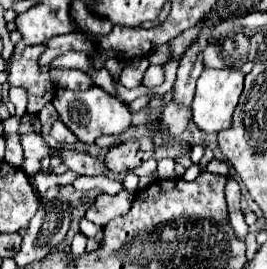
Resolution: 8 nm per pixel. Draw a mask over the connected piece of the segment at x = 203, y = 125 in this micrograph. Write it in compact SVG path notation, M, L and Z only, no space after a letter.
M203 69L193 99L193 121L201 131L219 133L231 127L231 115L243 91L243 73L235 69Z

